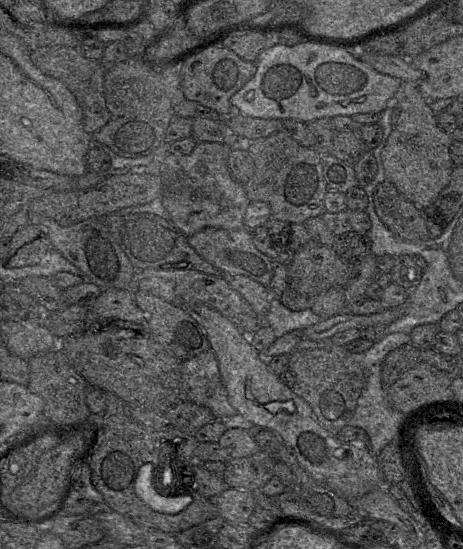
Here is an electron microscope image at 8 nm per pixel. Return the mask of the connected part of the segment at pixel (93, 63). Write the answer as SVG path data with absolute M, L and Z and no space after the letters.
M49 44L31 49L30 57L43 73L61 80L75 96L83 112L82 124L85 132L93 134L110 120L104 98L105 68L99 60L85 57L78 48Z

